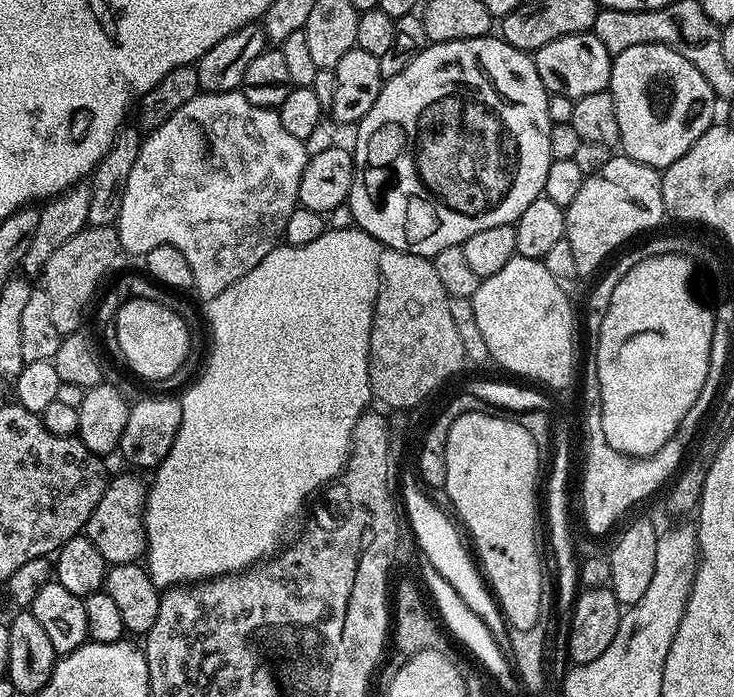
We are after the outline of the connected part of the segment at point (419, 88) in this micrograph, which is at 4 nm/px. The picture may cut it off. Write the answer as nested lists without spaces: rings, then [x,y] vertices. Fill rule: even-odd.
[[[489,34],[469,40],[429,43],[422,54],[418,54],[418,58],[414,58],[414,62],[410,62],[406,70],[402,70],[402,74],[385,80],[384,89],[378,94],[378,102],[370,106],[370,114],[363,116],[359,122],[360,133],[356,136],[356,148],[354,147],[356,178],[352,181],[352,193],[346,201],[353,210],[355,223],[375,240],[379,240],[385,249],[429,258],[446,250],[446,246],[462,246],[466,238],[470,238],[470,234],[478,234],[478,230],[490,230],[490,226],[503,224],[515,225],[522,210],[526,210],[526,206],[530,206],[530,202],[534,202],[534,198],[543,193],[546,170],[550,170],[552,165],[550,130],[553,124],[548,113],[549,95],[542,78],[538,78],[535,59],[529,53],[510,46],[502,38]]]

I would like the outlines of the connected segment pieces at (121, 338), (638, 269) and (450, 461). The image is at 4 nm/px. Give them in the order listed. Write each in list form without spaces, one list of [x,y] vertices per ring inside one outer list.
[[[131,300],[116,312],[116,344],[124,360],[144,380],[168,380],[184,364],[188,356],[188,324],[175,312],[175,307],[149,300]]]
[[[650,257],[638,262],[636,266],[614,288],[614,294],[611,295],[609,308],[604,312],[600,320],[598,335],[594,348],[597,356],[598,382],[601,384],[601,414],[600,426],[604,431],[604,438],[610,446],[626,457],[646,457],[654,455],[660,447],[665,446],[668,439],[678,430],[682,418],[694,406],[698,394],[708,377],[708,368],[710,367],[710,346],[712,345],[712,334],[717,331],[718,323],[716,320],[708,320],[709,316],[704,313],[704,306],[692,305],[692,300],[687,300],[686,289],[683,288],[684,275],[686,270],[683,268],[683,260],[652,260]]]
[[[507,415],[464,416],[464,420],[452,428],[452,441],[446,442],[446,482],[443,487],[450,490],[455,515],[460,515],[459,523],[468,532],[476,532],[476,544],[480,544],[476,556],[483,564],[488,564],[490,582],[496,584],[496,591],[504,600],[511,626],[517,625],[522,630],[536,620],[536,607],[540,604],[540,580],[544,576],[540,570],[537,530],[532,525],[532,512],[538,507],[540,475],[542,468],[534,466],[532,443],[526,442],[526,434],[519,432],[516,421]]]

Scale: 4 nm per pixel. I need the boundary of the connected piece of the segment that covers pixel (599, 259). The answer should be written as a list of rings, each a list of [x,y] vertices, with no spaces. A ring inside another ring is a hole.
[[[623,154],[613,155],[606,162],[606,166],[602,166],[602,170],[584,178],[582,190],[578,190],[574,202],[570,202],[570,206],[564,213],[564,231],[571,249],[574,250],[577,270],[581,277],[590,275],[619,244],[626,243],[631,236],[636,236],[639,232],[651,233],[656,230],[651,228],[658,227],[660,219],[665,219],[660,178],[661,173],[657,169],[637,160],[631,160]]]

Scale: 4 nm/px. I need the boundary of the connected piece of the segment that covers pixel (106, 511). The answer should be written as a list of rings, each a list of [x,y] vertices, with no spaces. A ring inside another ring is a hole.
[[[120,476],[109,483],[102,494],[98,506],[94,506],[94,514],[90,514],[86,534],[94,546],[98,546],[98,554],[107,560],[109,565],[135,564],[145,555],[144,539],[144,501],[146,484],[136,476]]]

